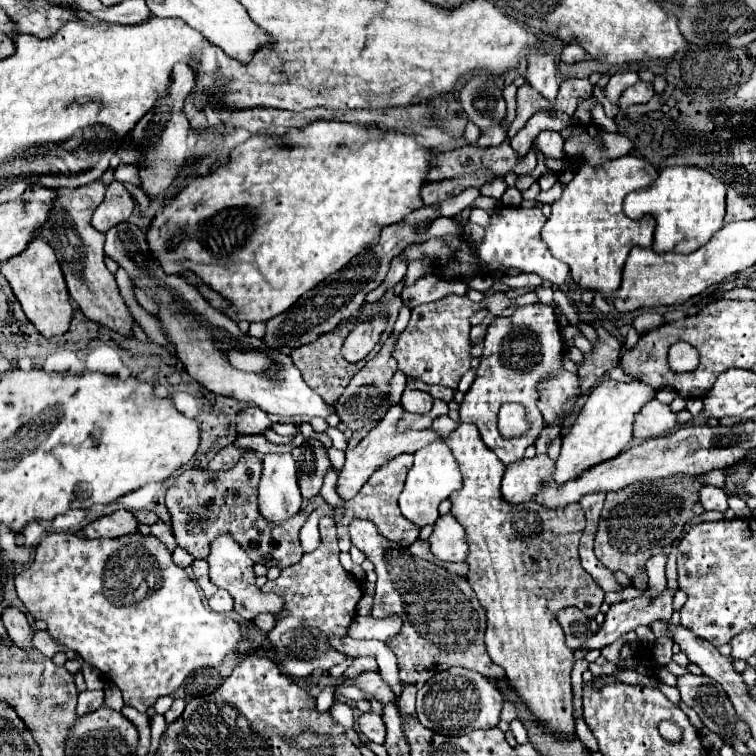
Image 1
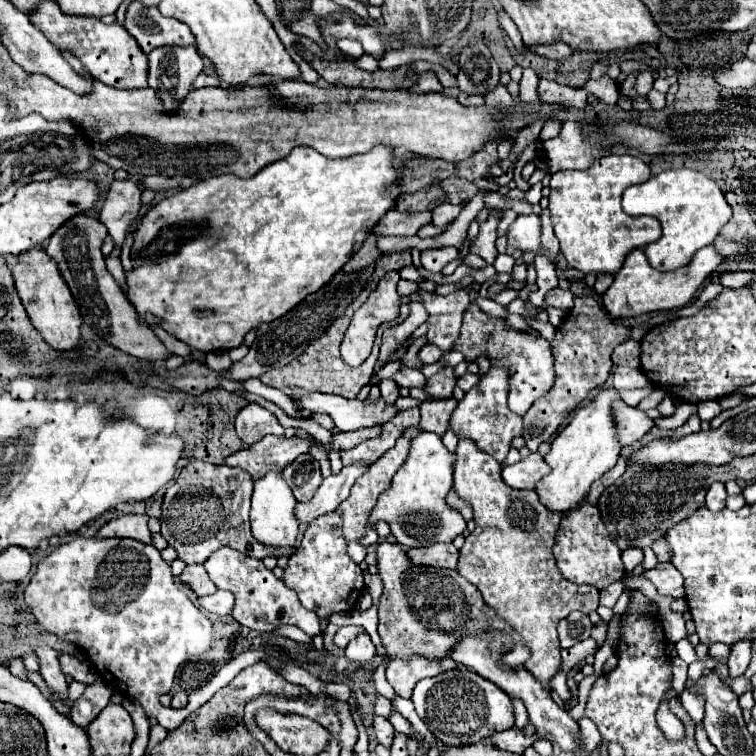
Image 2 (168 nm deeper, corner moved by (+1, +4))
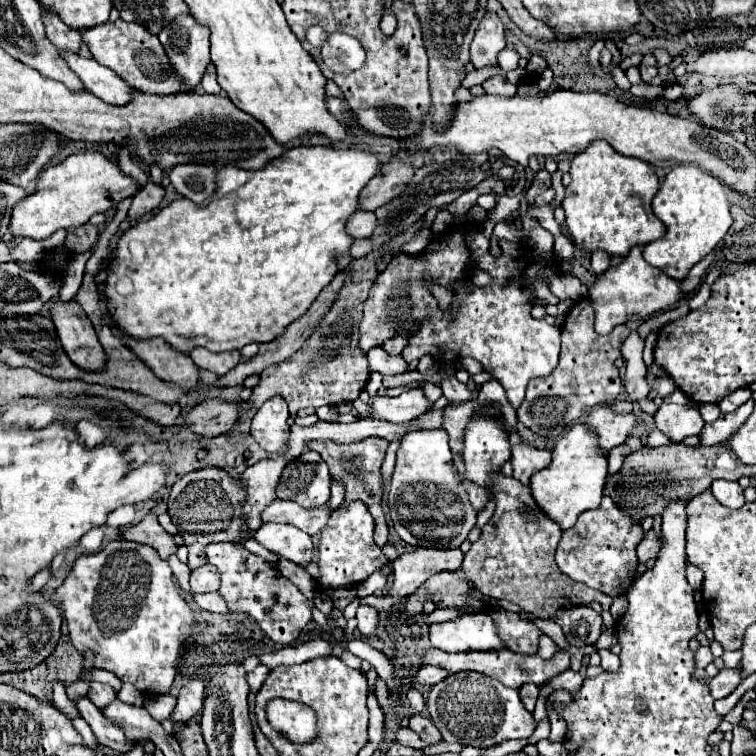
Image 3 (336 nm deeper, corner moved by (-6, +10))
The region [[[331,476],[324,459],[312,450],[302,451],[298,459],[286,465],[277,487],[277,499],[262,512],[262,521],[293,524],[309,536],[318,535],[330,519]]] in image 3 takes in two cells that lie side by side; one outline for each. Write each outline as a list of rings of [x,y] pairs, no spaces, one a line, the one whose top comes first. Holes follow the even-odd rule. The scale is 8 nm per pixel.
[[[305,450],[284,468],[277,499],[293,500],[307,509],[319,507],[330,501],[331,481],[324,459],[317,452]]]
[[[276,499],[262,512],[262,521],[293,524],[309,536],[318,535],[330,519],[333,508],[330,503],[305,508],[293,500]]]

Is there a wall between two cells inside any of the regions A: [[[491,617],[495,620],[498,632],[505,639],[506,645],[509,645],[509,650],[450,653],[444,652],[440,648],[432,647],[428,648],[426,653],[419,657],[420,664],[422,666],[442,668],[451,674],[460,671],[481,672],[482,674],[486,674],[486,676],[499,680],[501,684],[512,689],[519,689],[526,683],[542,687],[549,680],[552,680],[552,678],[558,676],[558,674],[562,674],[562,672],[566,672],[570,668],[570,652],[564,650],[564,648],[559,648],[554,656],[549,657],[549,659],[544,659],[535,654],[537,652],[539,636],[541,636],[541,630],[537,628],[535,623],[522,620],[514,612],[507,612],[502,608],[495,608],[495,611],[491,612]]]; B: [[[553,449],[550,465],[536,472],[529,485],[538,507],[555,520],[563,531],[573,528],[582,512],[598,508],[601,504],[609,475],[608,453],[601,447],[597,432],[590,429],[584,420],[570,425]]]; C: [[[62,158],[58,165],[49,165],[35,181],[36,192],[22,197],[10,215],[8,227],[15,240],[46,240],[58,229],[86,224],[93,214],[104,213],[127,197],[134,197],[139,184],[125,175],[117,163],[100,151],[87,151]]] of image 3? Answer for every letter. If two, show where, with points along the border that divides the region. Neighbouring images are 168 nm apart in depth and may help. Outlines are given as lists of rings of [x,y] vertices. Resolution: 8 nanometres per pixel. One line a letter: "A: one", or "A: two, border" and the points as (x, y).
A: two, border (509, 650), (520, 654), (534, 654)
B: one
C: one

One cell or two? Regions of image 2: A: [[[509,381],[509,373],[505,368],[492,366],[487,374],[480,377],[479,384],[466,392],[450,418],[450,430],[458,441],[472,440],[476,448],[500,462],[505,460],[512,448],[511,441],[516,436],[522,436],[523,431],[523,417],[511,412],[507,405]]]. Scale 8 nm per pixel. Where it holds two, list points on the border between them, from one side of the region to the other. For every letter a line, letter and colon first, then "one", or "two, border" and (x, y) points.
A: one

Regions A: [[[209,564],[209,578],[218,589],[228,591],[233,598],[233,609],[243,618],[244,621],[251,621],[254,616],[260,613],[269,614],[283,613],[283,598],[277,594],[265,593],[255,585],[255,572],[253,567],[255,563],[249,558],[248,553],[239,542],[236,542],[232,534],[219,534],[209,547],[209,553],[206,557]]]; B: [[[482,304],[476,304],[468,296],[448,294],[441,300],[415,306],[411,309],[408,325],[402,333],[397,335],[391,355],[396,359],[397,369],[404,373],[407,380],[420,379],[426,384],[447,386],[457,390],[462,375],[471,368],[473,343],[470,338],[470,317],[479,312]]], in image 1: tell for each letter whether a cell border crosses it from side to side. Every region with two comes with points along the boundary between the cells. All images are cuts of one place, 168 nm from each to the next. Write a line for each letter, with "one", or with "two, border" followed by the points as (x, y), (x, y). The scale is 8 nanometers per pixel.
A: one
B: one

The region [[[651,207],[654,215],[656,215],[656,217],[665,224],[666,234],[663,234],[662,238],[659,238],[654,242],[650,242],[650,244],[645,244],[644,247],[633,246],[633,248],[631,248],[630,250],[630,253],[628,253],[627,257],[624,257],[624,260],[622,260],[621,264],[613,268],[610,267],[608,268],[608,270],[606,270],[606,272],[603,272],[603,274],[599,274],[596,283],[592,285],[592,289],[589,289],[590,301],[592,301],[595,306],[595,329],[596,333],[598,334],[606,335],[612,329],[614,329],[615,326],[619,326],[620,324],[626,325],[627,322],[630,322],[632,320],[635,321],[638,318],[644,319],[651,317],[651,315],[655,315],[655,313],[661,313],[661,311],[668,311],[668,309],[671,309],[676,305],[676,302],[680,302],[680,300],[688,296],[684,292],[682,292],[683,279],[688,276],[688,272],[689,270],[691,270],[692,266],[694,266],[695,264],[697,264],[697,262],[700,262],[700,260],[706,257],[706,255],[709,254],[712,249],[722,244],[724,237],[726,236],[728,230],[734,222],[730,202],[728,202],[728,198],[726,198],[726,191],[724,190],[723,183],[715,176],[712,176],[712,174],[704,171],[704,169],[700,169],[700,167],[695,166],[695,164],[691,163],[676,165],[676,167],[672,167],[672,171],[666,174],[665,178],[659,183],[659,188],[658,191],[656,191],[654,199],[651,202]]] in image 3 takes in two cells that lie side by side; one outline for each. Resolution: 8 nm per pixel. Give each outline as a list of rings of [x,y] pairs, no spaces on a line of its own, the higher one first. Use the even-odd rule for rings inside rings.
[[[691,163],[672,167],[672,171],[666,174],[665,178],[659,183],[651,207],[654,215],[665,224],[666,234],[663,234],[662,238],[650,242],[650,244],[645,244],[643,247],[644,260],[652,267],[662,270],[676,280],[685,279],[692,266],[706,257],[712,249],[720,246],[734,222],[723,183],[704,169],[700,169],[700,167]]]
[[[633,246],[621,264],[599,274],[596,283],[589,289],[590,301],[595,306],[596,333],[606,335],[620,324],[626,325],[632,320],[668,311],[676,305],[676,302],[688,296],[682,292],[682,281],[652,267],[644,260],[643,247]]]

